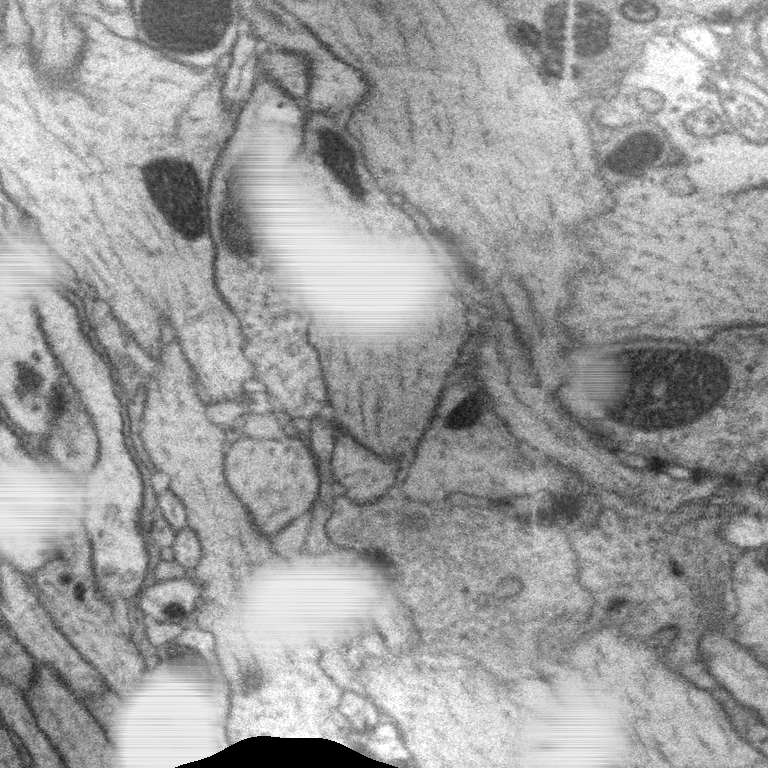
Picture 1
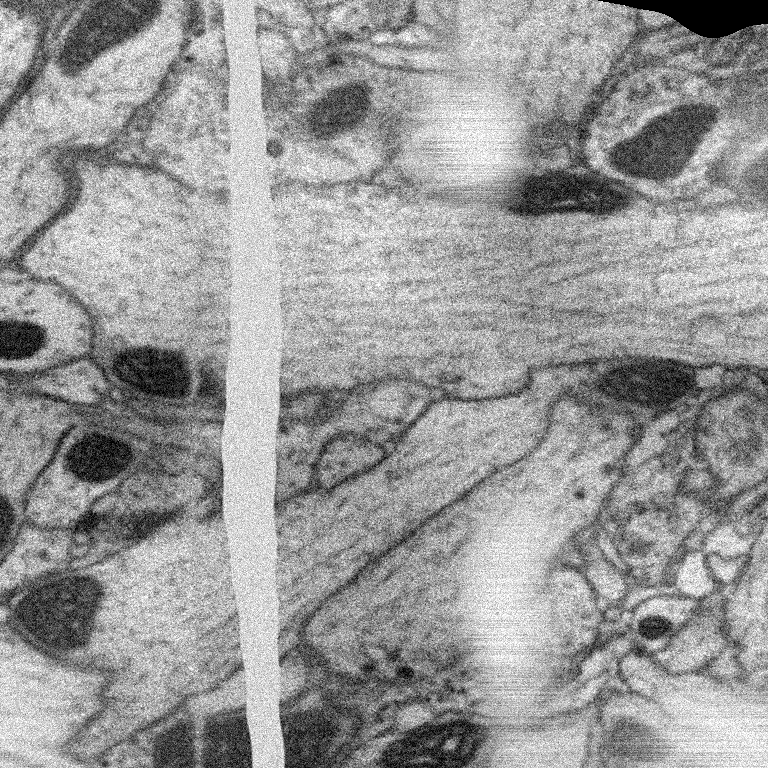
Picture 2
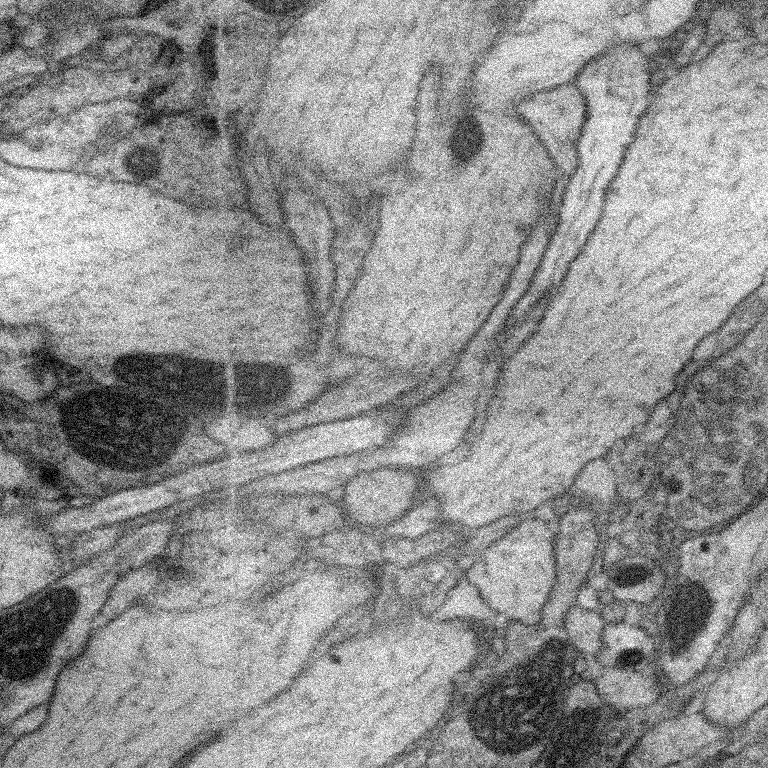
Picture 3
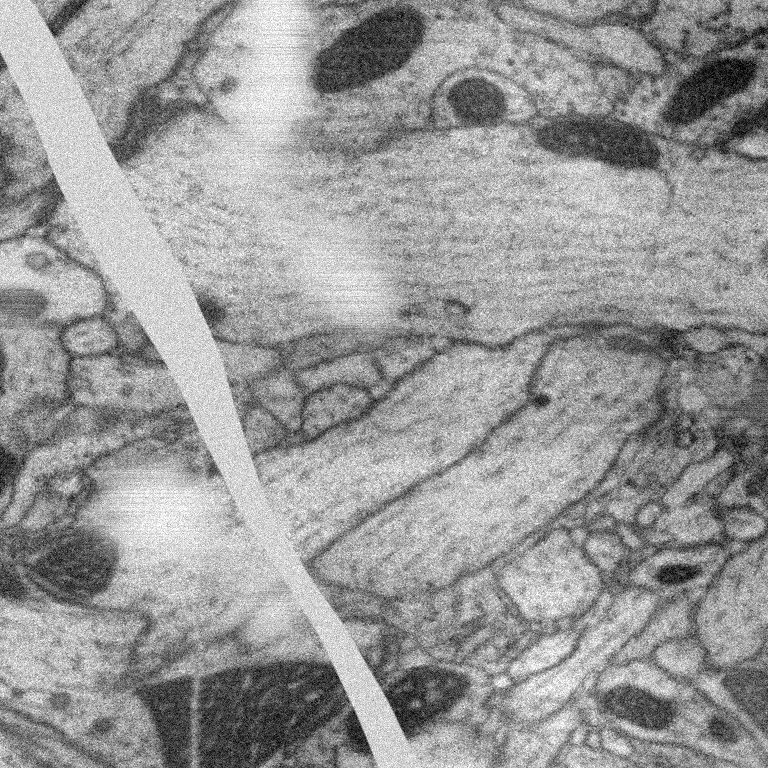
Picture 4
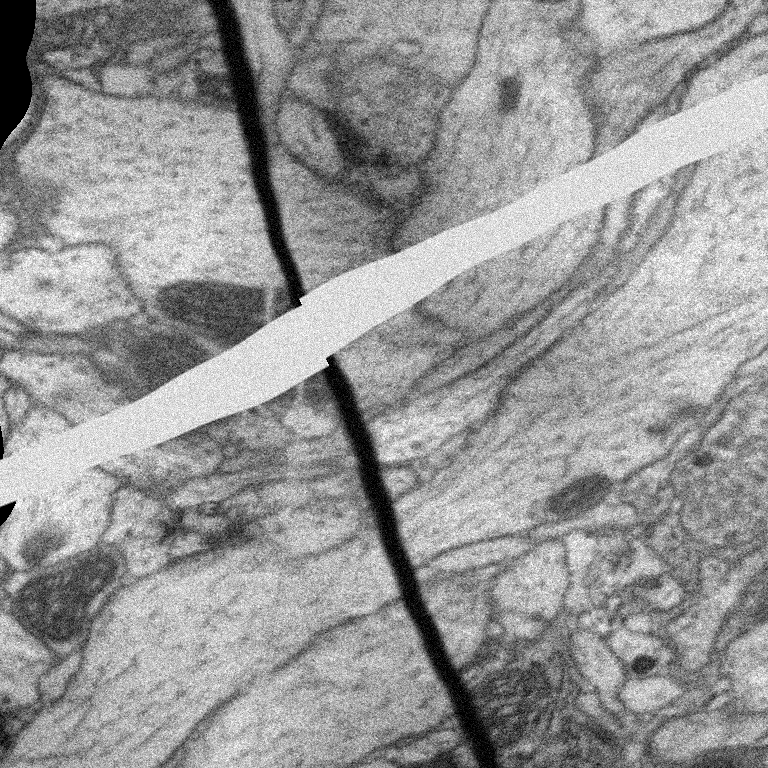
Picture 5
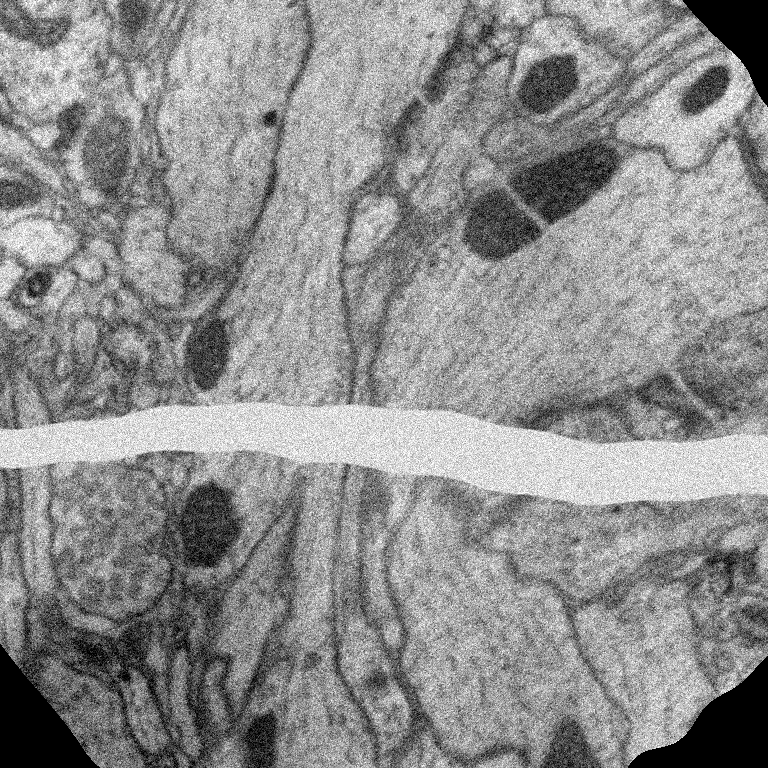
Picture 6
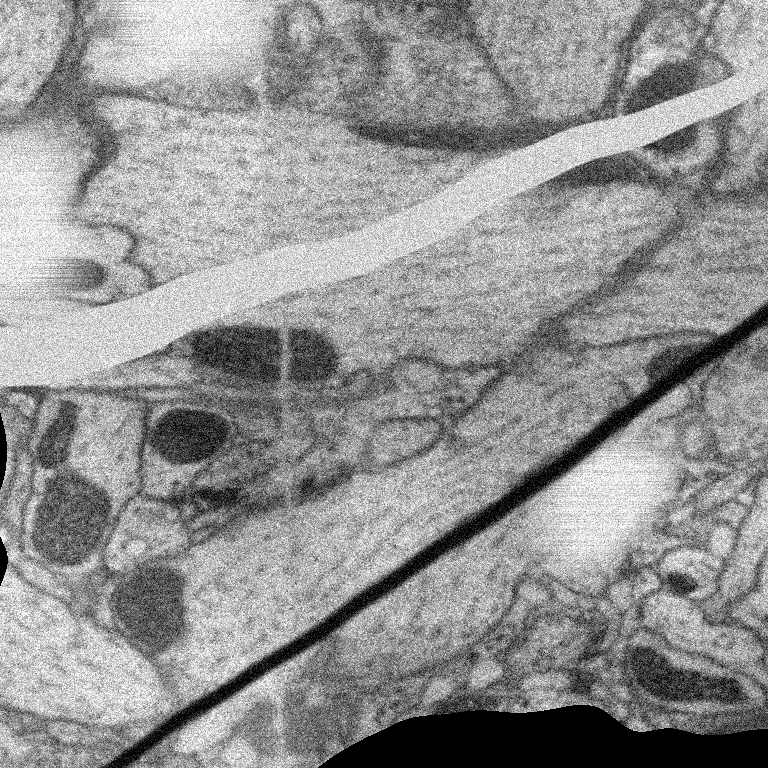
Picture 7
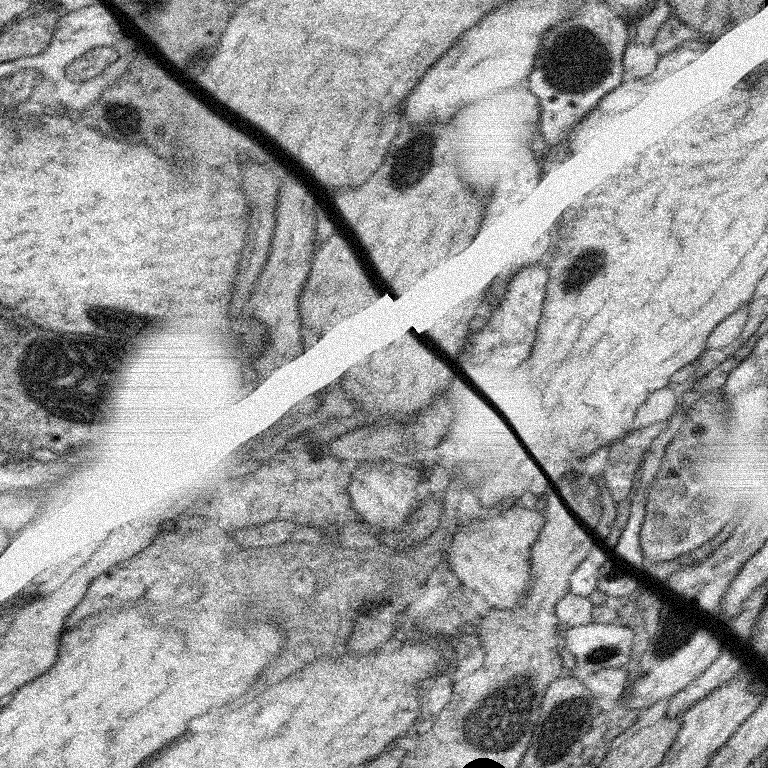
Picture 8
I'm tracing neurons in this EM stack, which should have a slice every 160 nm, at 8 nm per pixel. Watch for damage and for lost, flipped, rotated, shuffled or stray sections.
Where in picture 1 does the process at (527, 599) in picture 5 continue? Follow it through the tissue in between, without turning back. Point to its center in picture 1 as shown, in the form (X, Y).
(276, 480)

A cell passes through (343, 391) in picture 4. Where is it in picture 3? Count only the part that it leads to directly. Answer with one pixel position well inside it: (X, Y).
(380, 497)

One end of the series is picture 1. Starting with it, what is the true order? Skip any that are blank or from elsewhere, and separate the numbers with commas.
1, 8, 3, 5, 6, 7, 2, 4

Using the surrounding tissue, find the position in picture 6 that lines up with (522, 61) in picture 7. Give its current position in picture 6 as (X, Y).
(497, 624)

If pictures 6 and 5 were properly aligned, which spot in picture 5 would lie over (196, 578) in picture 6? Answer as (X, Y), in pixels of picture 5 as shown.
(717, 388)

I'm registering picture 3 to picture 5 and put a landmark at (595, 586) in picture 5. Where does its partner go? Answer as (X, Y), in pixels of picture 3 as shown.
(588, 576)

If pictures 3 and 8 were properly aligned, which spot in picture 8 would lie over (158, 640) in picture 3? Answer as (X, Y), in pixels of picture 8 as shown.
(139, 624)

